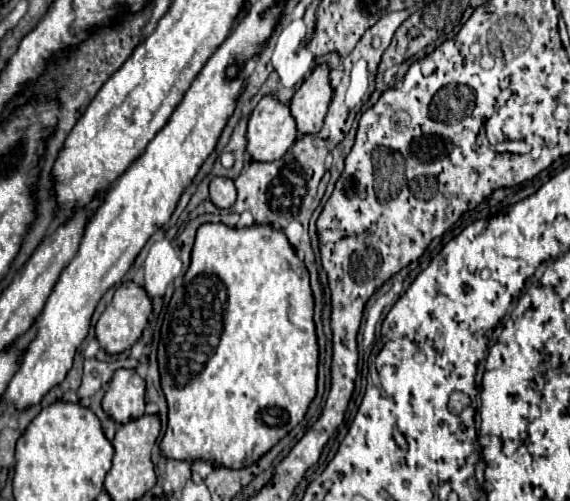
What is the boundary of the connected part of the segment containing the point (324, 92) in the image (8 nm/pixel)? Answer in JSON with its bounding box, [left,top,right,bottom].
[289,64,333,134]

